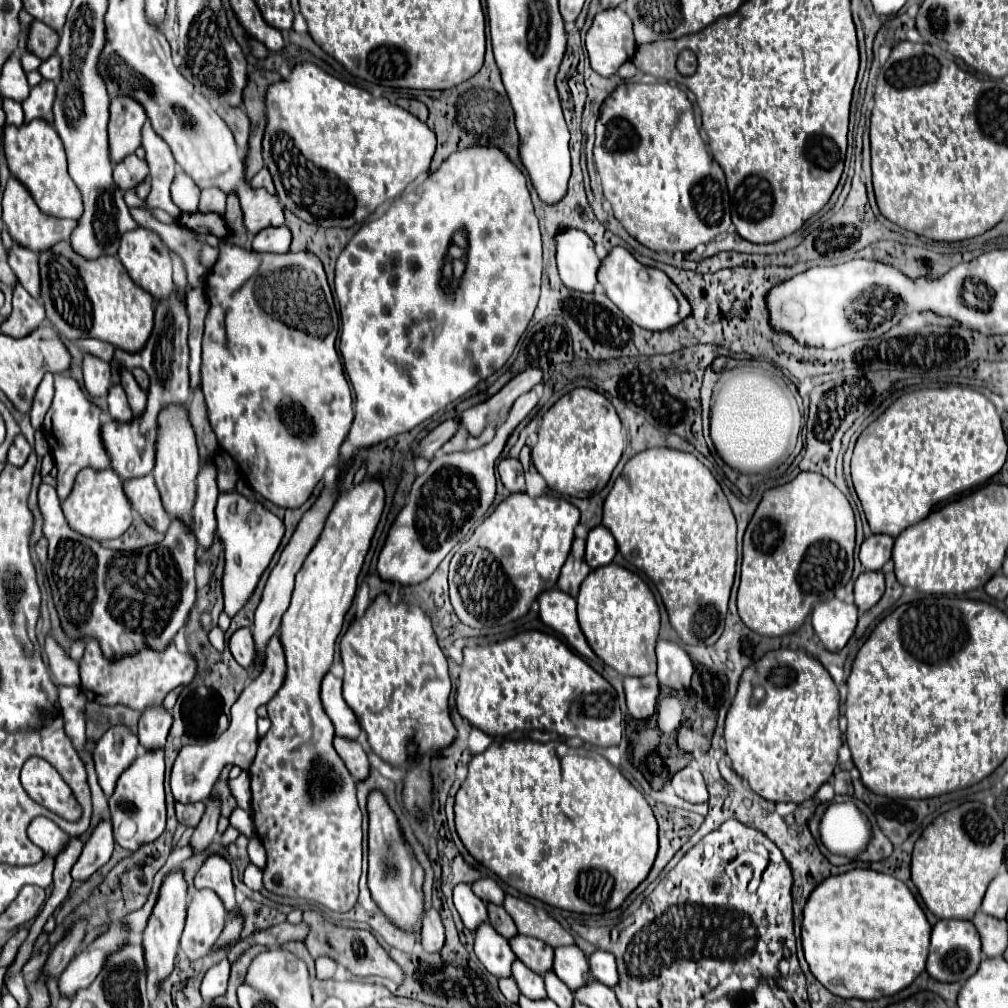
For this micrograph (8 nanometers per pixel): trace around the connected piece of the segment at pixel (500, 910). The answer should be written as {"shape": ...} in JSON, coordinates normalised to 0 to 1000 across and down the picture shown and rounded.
{"shape":[[[483,897],[483,905],[485,905],[485,915],[487,919],[501,931],[509,931],[513,927],[513,921],[507,913],[507,909],[501,905],[499,899],[493,897]]]}

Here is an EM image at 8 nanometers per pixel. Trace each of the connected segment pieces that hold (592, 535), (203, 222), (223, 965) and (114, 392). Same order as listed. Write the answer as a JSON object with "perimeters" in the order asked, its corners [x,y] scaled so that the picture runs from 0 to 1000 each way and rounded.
{"perimeters":[[[[590,522],[582,532],[582,550],[580,550],[582,560],[590,565],[594,562],[604,560],[610,550],[612,542],[608,530],[600,522]]],[[[184,210],[184,212],[180,212],[180,218],[176,218],[176,222],[184,224],[195,232],[211,232],[215,236],[223,236],[227,232],[223,218],[217,212],[197,212],[197,210],[186,212]]],[[[219,952],[217,956],[209,958],[199,974],[199,986],[203,992],[211,992],[215,988],[221,988],[225,982],[227,972],[227,952]]],[[[118,381],[110,383],[108,393],[106,393],[106,401],[108,401],[108,409],[110,409],[112,417],[116,417],[116,419],[130,419],[132,417],[132,409],[126,401],[124,387]]]]}

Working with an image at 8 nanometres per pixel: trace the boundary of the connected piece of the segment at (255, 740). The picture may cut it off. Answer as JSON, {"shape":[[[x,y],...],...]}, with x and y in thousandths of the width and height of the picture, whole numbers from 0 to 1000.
{"shape":[[[273,629],[267,639],[265,639],[265,651],[263,651],[263,659],[259,669],[249,675],[249,679],[243,681],[243,685],[239,687],[237,694],[231,698],[229,702],[229,718],[227,722],[209,736],[203,738],[191,738],[191,740],[184,740],[180,742],[180,746],[174,752],[172,764],[170,764],[170,786],[174,790],[176,796],[203,796],[209,790],[209,784],[221,764],[223,758],[235,758],[239,764],[247,764],[253,746],[255,746],[255,738],[257,738],[257,730],[255,730],[255,702],[265,698],[275,685],[281,681],[283,675],[283,649],[281,649],[281,641],[277,631]]]}

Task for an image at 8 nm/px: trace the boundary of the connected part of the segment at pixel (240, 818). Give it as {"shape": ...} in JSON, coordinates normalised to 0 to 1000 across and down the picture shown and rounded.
{"shape":[[[235,802],[231,808],[229,808],[229,812],[227,812],[227,815],[229,815],[229,819],[233,819],[241,829],[245,829],[245,831],[253,831],[255,827],[255,823],[253,823],[253,817],[251,817],[251,808],[249,808],[249,804],[239,804],[239,802]]]}

